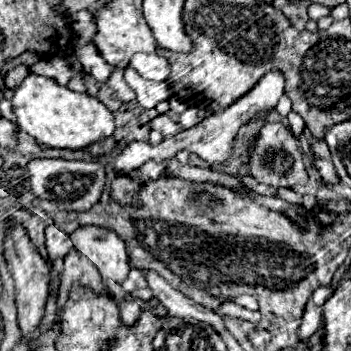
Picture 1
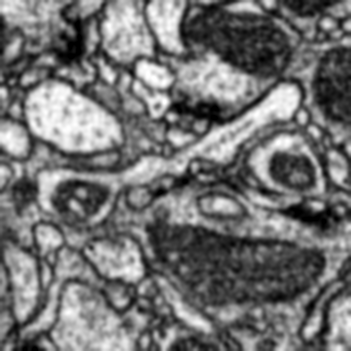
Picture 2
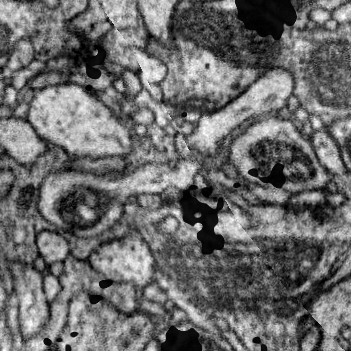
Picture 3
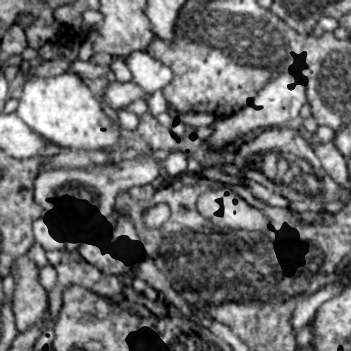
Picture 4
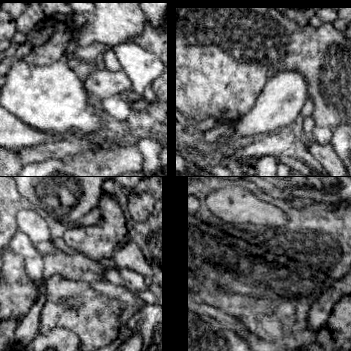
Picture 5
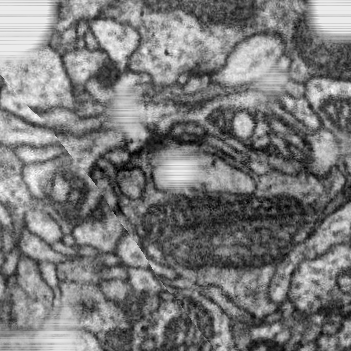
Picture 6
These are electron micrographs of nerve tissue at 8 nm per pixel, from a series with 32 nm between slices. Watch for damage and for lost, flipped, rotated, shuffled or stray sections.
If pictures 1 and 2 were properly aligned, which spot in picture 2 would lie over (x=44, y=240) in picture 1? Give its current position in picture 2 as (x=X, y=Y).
(x=34, y=240)

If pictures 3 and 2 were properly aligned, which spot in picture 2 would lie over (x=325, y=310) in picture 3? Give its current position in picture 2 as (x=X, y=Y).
(x=338, y=313)

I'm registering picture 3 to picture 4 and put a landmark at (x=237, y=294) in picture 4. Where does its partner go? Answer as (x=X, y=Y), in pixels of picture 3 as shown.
(x=244, y=302)

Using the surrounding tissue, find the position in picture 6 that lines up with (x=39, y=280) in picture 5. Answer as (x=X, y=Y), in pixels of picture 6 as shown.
(x=53, y=283)

